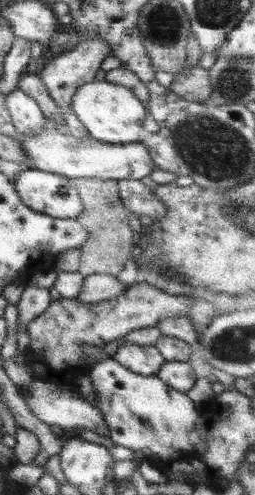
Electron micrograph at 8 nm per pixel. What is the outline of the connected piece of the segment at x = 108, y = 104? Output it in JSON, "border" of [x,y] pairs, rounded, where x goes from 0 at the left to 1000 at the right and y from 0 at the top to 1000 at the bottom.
{"border":[[[376,160],[333,168],[290,188],[282,224],[345,263],[349,273],[400,289],[502,291],[553,285],[565,275],[557,251],[576,238],[573,210],[486,172]]]}

